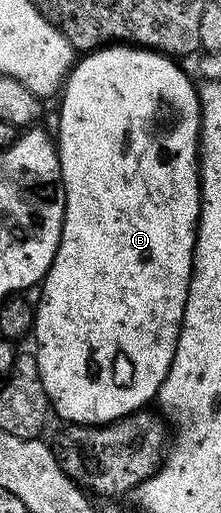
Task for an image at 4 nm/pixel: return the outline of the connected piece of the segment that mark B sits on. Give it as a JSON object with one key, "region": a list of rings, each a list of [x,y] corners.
{"region":[[[117,42],[81,55],[62,85],[58,151],[64,183],[64,225],[60,245],[42,281],[41,298],[34,308],[34,355],[51,411],[55,415],[57,412],[69,425],[109,424],[151,405],[148,403],[157,399],[174,358],[180,323],[186,310],[196,227],[200,221],[200,93],[197,85],[192,85],[191,78],[176,64],[179,63],[165,53]]]}

